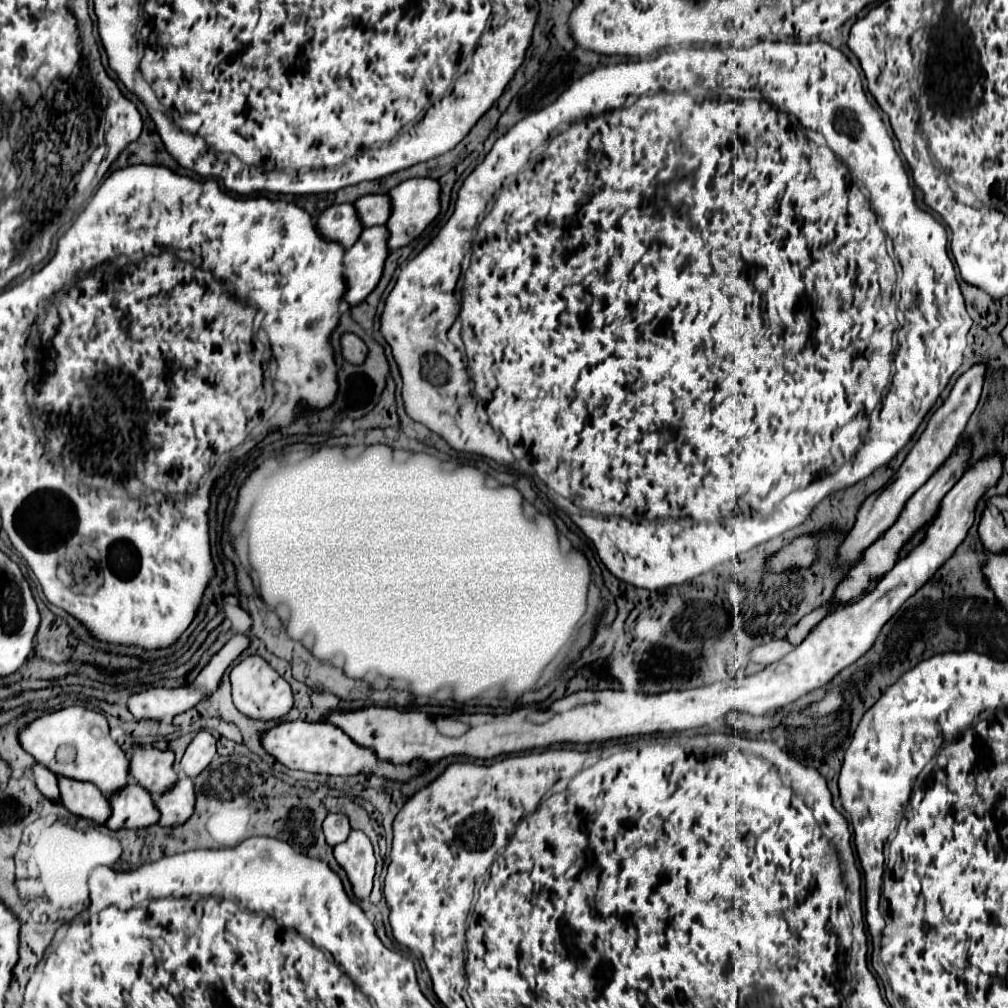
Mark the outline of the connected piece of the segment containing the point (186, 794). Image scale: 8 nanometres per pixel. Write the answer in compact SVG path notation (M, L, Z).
M181 778L179 784L175 788L171 788L171 792L167 792L167 796L161 796L159 800L155 800L159 812L161 812L161 826L179 826L185 824L191 816L193 816L193 808L195 808L195 786L191 778Z

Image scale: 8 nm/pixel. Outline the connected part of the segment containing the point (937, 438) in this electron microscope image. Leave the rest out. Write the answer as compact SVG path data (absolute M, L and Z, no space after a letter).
M975 364L969 372L965 372L955 382L955 386L953 386L951 394L947 396L947 400L929 418L927 428L923 430L921 438L917 440L917 444L907 454L905 462L901 464L899 472L895 474L895 478L887 486L883 486L879 492L875 492L873 496L869 496L865 500L865 504L861 506L861 510L857 514L857 522L855 522L853 530L845 538L843 562L857 560L863 550L867 550L883 532L887 532L895 524L897 516L901 514L905 502L913 496L913 492L917 492L917 488L923 486L929 480L929 476L935 472L935 468L939 468L943 464L943 460L947 460L947 456L953 452L953 448L957 446L957 442L959 442L967 422L969 422L969 416L973 414L973 410L979 402L981 388L983 388L983 372L985 372L985 366Z

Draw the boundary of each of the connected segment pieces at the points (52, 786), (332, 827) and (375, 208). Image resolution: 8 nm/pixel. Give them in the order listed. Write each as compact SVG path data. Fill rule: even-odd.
M37 764L33 768L33 776L35 776L35 782L37 782L37 788L43 796L47 796L49 800L53 802L61 802L61 796L59 796L59 784L57 784L57 776L47 770L45 766Z
M329 814L323 822L323 832L325 832L329 846L337 846L337 844L345 842L351 832L347 816L345 814Z
M369 194L355 202L359 220L363 226L383 226L391 216L391 198L389 194Z

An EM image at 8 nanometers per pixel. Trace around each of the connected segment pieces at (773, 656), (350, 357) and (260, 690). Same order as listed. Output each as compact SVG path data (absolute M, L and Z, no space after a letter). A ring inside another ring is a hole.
M775 640L775 642L769 642L769 644L761 644L757 648L753 648L751 652L751 660L753 662L759 662L763 666L771 664L771 662L777 662L781 660L783 656L787 656L795 646L787 640Z
M343 334L341 348L343 348L343 358L351 364L363 364L367 358L367 352L369 352L367 344L355 334Z
M247 656L237 666L231 668L231 686L233 686L233 702L235 702L237 710L253 720L261 720L261 722L283 720L293 706L293 690L289 686L289 682L285 682L259 656Z

